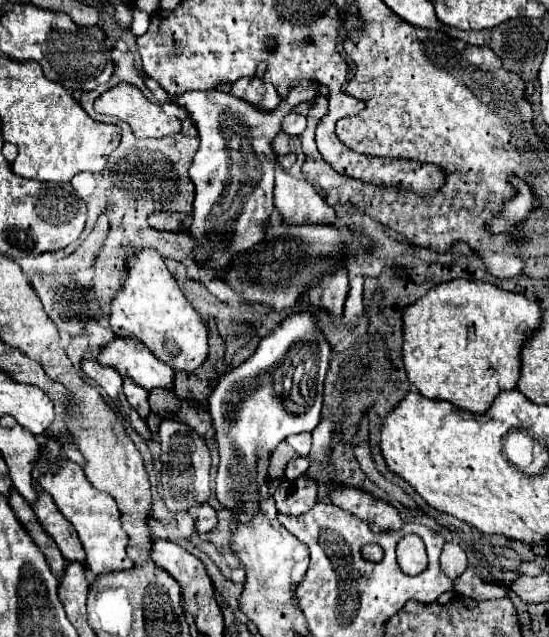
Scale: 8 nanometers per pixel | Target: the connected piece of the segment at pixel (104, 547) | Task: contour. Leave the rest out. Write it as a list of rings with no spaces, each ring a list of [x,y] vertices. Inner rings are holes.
[[[66,460],[64,464],[50,462],[48,470],[44,470],[42,476],[38,478],[38,484],[52,496],[52,500],[56,500],[60,512],[64,512],[64,518],[68,518],[74,524],[78,538],[86,550],[86,564],[96,576],[104,572],[132,568],[132,560],[126,554],[128,536],[120,526],[120,510],[108,494],[96,490],[88,482],[88,478],[82,472],[82,466],[70,460]]]

